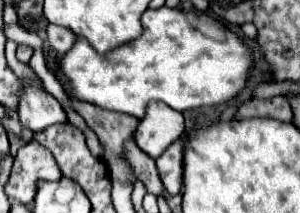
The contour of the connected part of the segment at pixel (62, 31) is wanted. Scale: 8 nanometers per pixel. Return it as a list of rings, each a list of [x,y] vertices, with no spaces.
[[[48,24],[46,36],[48,36],[50,48],[54,48],[58,54],[62,54],[64,50],[68,50],[70,44],[74,44],[74,34],[70,30],[58,26],[58,24]]]

